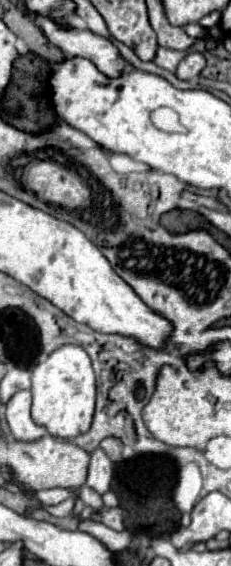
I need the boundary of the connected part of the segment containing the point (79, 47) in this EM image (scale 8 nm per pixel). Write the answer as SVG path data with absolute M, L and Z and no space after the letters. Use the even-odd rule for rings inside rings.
M46 17L32 19L36 25L40 25L46 39L68 57L86 57L108 77L118 77L122 73L124 61L108 39L72 25L70 29L58 29L58 25L54 25L54 21L46 21Z

